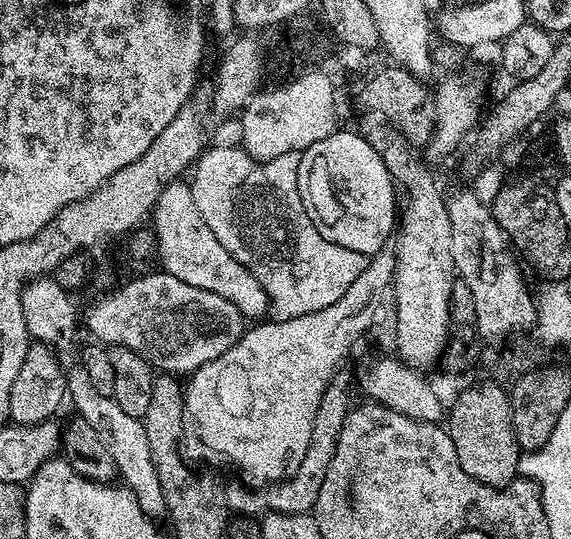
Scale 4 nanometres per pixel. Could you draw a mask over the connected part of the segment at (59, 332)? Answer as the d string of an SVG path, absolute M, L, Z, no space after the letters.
M42 276L25 283L21 289L23 300L23 320L27 320L27 332L34 343L52 346L61 359L61 365L68 368L65 375L65 388L68 401L78 410L80 421L91 424L95 428L95 436L107 444L107 452L117 465L120 481L129 487L130 492L139 500L139 508L148 518L161 520L166 517L163 488L159 484L159 472L155 472L155 460L151 452L151 444L147 441L147 432L142 419L127 416L123 408L112 396L99 392L96 385L85 371L84 366L74 364L73 332L79 328L79 310L73 307L70 291L57 283L56 277Z

